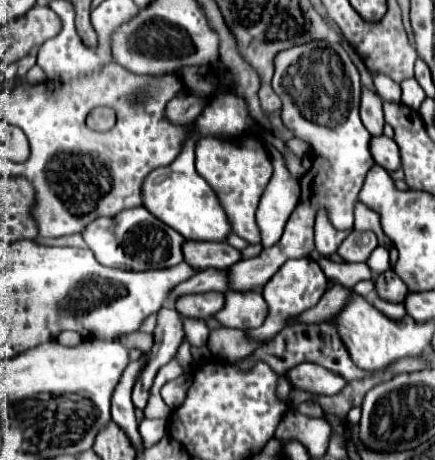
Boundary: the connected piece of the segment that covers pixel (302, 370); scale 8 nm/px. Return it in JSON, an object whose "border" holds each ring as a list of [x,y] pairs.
{"border":[[[299,363],[285,373],[285,379],[291,383],[291,387],[309,391],[313,395],[335,395],[347,385],[343,377],[333,375],[331,371],[315,363]]]}

